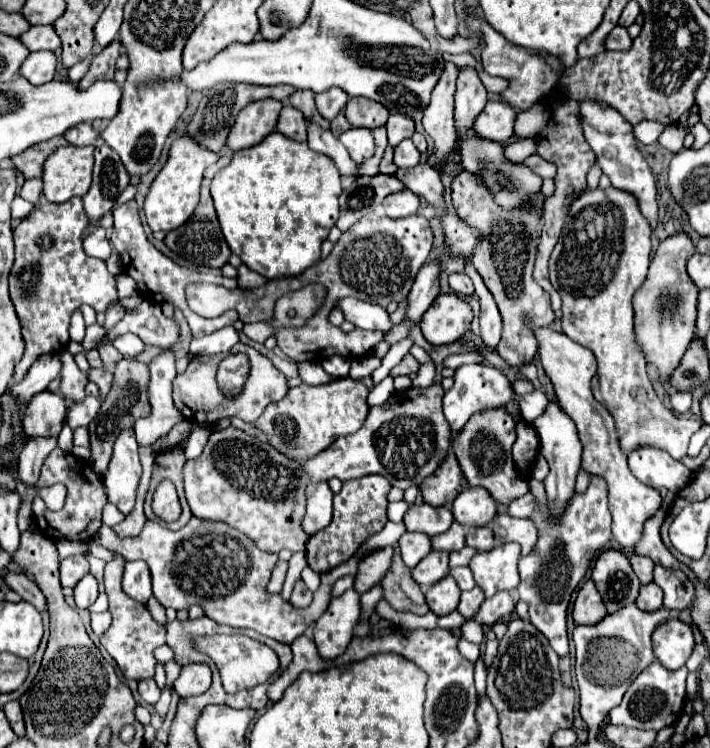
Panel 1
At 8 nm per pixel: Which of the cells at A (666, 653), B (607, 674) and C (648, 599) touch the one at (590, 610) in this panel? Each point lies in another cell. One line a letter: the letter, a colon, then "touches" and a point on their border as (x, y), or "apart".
A: apart
B: touches (593, 623)
C: apart

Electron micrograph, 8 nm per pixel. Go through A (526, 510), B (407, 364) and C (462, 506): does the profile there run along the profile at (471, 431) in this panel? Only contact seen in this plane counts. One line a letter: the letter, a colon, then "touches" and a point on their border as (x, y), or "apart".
A: touches (519, 497)
B: apart
C: touches (486, 491)

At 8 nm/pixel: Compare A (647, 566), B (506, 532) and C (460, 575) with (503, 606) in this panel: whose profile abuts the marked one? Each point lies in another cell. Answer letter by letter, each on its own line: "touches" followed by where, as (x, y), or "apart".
A: apart
B: apart
C: apart

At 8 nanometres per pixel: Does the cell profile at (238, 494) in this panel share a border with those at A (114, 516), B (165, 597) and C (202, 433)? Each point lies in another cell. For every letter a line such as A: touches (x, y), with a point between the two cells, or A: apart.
A: apart
B: touches (236, 529)
C: touches (204, 447)

